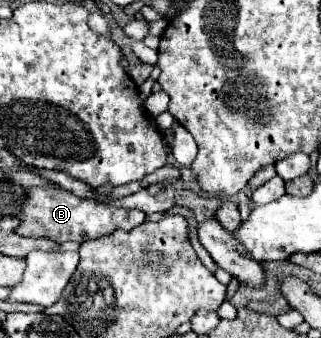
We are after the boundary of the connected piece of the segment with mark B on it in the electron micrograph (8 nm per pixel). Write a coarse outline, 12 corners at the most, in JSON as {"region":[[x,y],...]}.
{"region":[[50,186],[28,188],[16,234],[82,244],[144,222]]}

